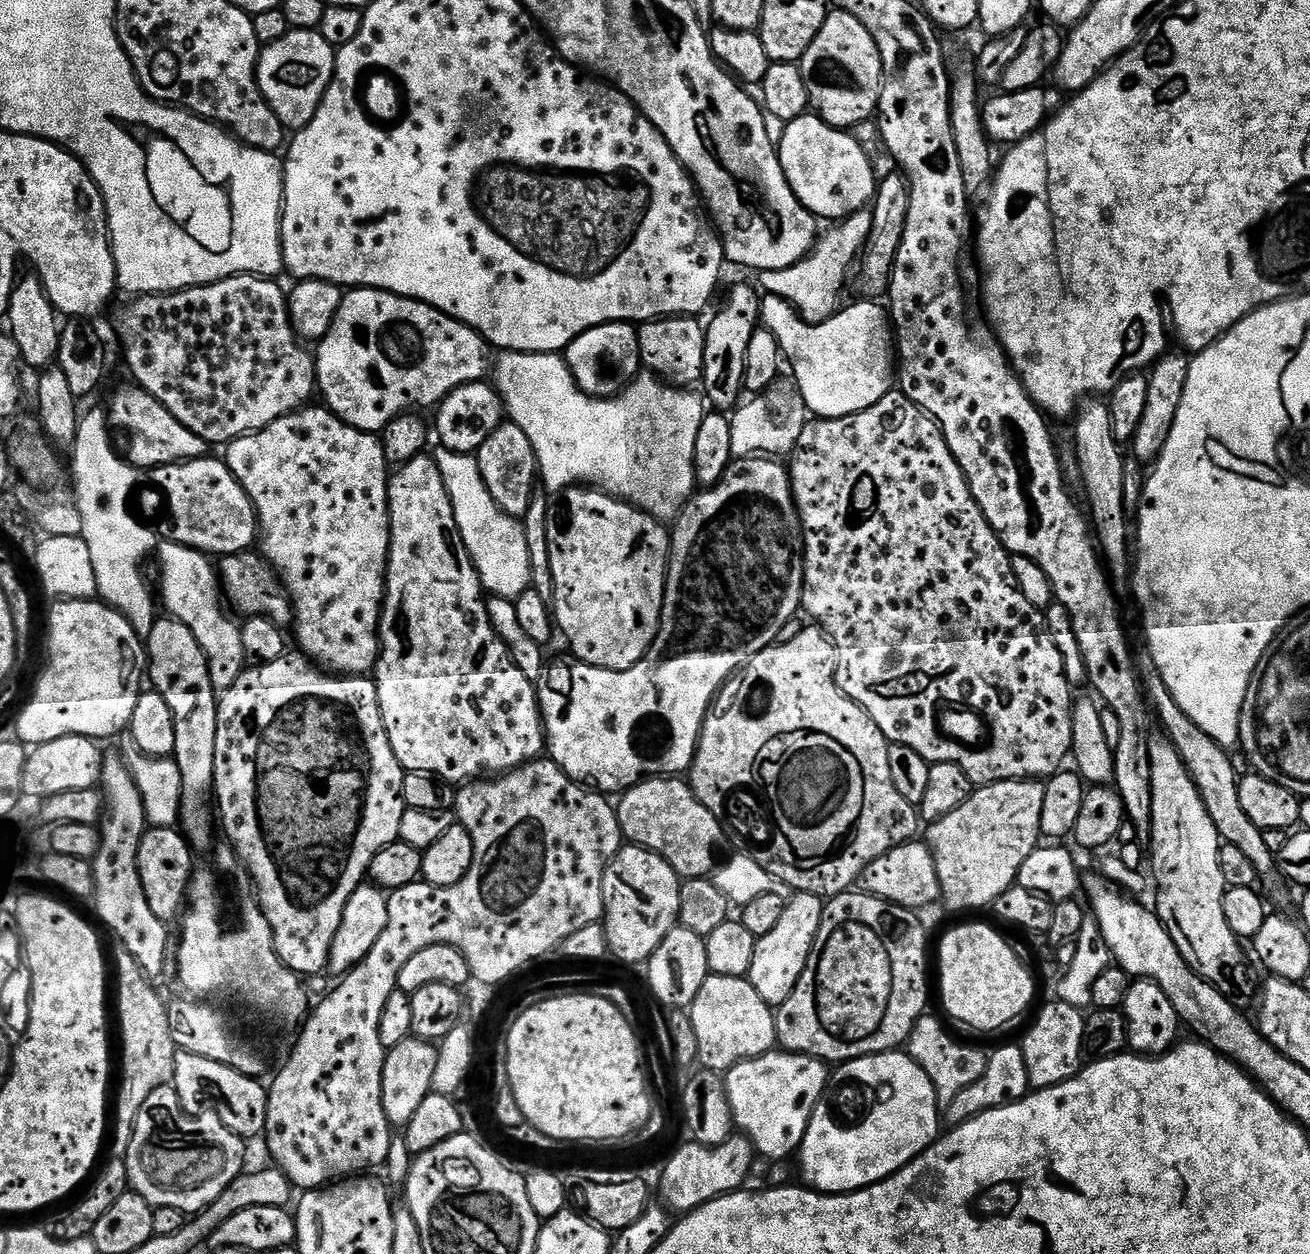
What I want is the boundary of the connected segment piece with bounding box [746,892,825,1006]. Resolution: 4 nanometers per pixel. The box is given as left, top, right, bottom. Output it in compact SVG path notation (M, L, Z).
M796 892L792 897L789 895L782 910L782 918L774 925L774 930L757 939L754 962L750 962L746 979L754 986L754 990L758 990L758 998L762 998L762 1002L779 1006L786 1002L786 998L790 998L790 994L794 994L794 986L798 986L798 978L802 978L802 970L806 970L818 926L822 926L824 906L825 901L814 894Z

